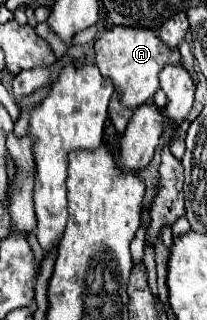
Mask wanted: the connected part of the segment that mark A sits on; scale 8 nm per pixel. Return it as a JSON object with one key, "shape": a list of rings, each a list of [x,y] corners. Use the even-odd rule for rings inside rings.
{"shape":[[[109,27],[95,39],[95,63],[103,77],[109,77],[121,91],[121,103],[135,109],[153,99],[159,89],[159,71],[167,63],[181,63],[177,49],[167,47],[153,31],[141,27]]]}

